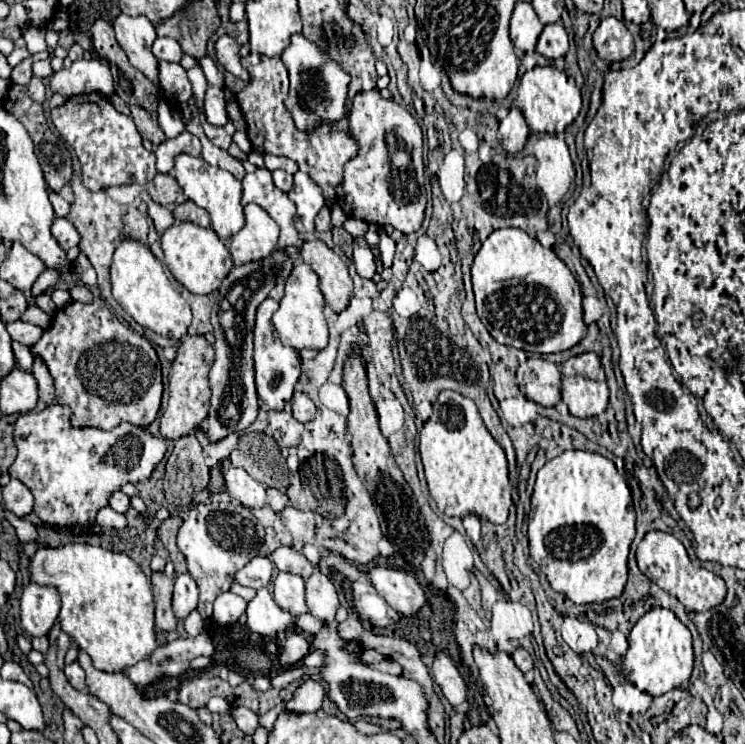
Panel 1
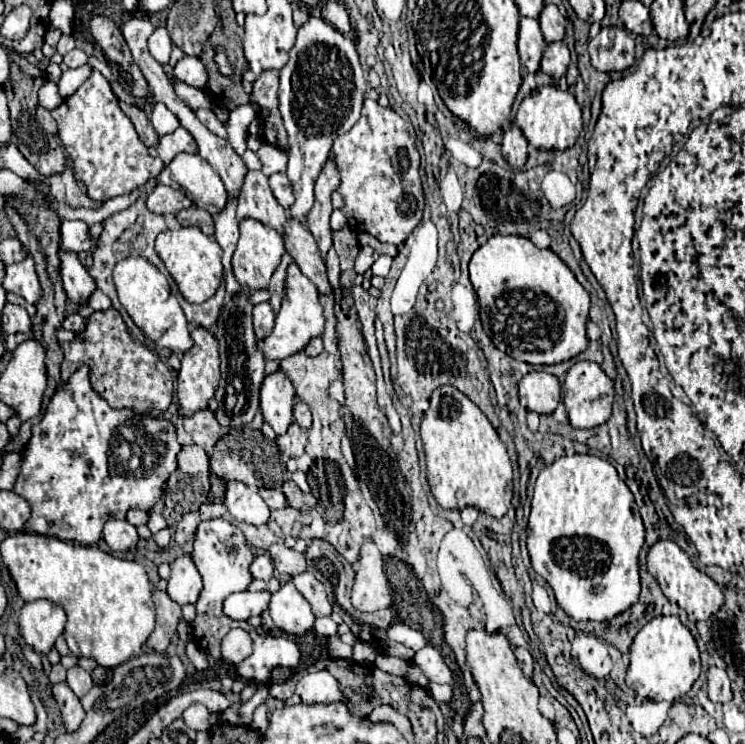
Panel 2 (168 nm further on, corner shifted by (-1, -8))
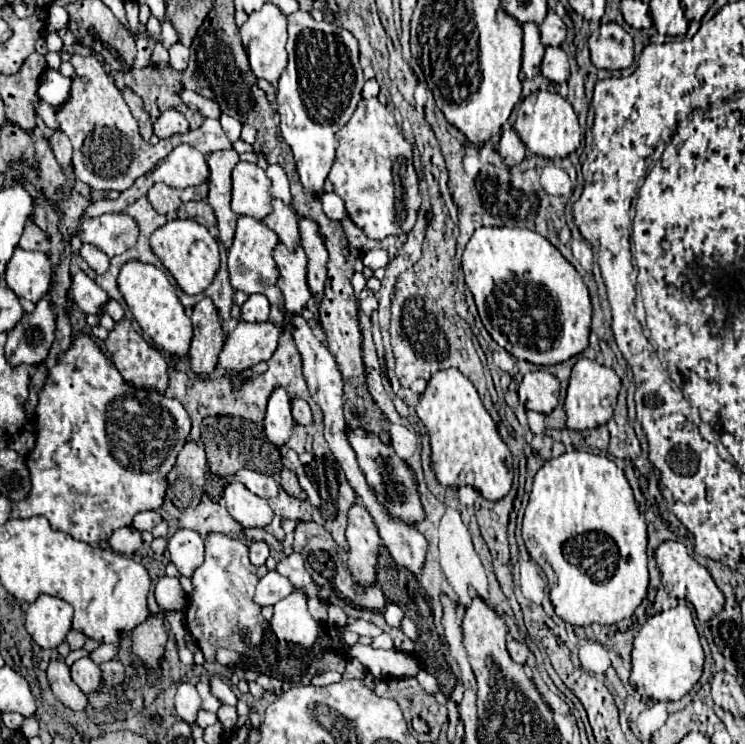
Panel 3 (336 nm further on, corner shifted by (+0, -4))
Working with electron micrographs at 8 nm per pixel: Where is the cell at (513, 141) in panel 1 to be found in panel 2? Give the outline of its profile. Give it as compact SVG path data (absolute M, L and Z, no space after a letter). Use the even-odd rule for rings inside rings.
M511 124L503 132L503 142L501 142L501 152L503 158L513 166L521 168L527 162L527 140L523 132L517 128L517 124Z

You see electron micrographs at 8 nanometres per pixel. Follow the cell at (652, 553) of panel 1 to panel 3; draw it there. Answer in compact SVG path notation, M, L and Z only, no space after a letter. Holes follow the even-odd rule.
M662 542L656 548L656 562L662 574L662 584L666 588L666 592L678 600L686 600L696 608L698 620L706 622L712 616L716 616L722 606L724 606L724 594L720 592L720 588L714 584L710 572L698 564L686 550L686 546L682 542Z

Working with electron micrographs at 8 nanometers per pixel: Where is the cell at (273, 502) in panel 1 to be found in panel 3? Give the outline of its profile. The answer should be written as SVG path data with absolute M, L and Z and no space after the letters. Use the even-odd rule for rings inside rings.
M240 470L236 474L236 478L250 490L254 492L256 496L264 498L264 500L270 500L278 494L278 482L272 478L272 476L264 476L264 474L258 474L258 472L252 472L252 470Z

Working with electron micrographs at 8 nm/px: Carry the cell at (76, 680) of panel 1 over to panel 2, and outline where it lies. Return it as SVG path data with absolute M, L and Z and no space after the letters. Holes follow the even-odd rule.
M73 666L67 670L67 684L79 698L83 698L95 686L91 674L85 672L81 666Z

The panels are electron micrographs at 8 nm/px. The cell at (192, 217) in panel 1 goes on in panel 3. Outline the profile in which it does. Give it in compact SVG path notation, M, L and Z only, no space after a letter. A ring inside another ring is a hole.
M200 200L200 202L186 202L178 208L178 218L186 220L196 220L198 224L206 226L206 228L212 228L216 224L216 218L214 218L214 212L212 212L212 206L206 202L206 200Z

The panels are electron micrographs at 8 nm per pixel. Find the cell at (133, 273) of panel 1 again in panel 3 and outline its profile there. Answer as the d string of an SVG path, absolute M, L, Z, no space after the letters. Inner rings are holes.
M128 260L118 274L118 288L134 316L140 324L142 332L154 340L154 344L170 354L186 354L192 340L192 322L184 314L184 306L180 304L174 286L168 276L152 264L144 264L140 260Z

